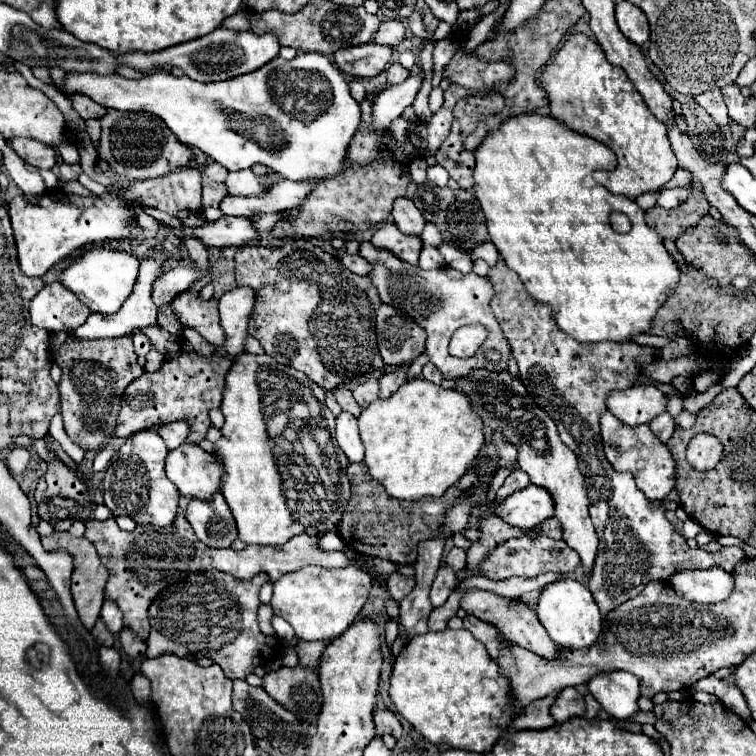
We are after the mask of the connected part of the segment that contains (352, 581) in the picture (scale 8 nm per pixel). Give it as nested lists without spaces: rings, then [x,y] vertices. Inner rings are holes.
[[[349,564],[345,568],[323,568],[323,566],[305,566],[295,572],[287,572],[277,580],[271,606],[273,612],[285,618],[297,638],[301,640],[333,640],[341,636],[349,624],[357,618],[363,608],[373,578],[369,572],[359,568],[357,564]]]

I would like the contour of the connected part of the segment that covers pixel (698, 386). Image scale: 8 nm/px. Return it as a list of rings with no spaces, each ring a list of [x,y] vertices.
[[[701,372],[699,376],[695,376],[693,378],[693,388],[697,390],[697,392],[705,392],[711,384],[715,384],[715,382],[719,382],[721,378],[717,376],[717,374],[711,374],[711,372]]]

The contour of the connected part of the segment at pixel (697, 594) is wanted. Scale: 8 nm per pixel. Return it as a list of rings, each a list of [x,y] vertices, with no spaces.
[[[719,566],[707,570],[681,570],[669,578],[677,594],[699,604],[717,604],[733,592],[733,574]]]

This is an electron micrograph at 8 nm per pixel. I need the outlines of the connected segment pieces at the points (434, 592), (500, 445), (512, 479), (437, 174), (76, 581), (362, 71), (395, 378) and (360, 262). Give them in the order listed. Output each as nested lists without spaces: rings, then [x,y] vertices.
[[[441,566],[435,580],[433,580],[433,586],[431,586],[431,604],[441,606],[447,600],[447,596],[451,594],[455,584],[457,584],[455,572],[447,566]]]
[[[493,434],[491,442],[497,446],[497,470],[517,464],[517,448],[511,442],[503,440],[501,434]]]
[[[515,468],[509,476],[507,476],[507,480],[503,482],[503,486],[497,490],[497,502],[503,502],[509,494],[513,494],[513,492],[517,492],[517,490],[523,490],[525,486],[529,486],[531,482],[529,482],[529,476],[521,470],[521,468]]]
[[[433,164],[433,166],[427,168],[427,178],[429,178],[431,182],[435,182],[437,186],[445,186],[447,180],[449,180],[449,174],[447,174],[447,170],[445,170],[443,166]]]
[[[55,532],[51,536],[45,536],[41,538],[43,542],[43,548],[47,552],[55,552],[55,550],[65,550],[71,554],[73,562],[75,562],[75,570],[73,570],[73,576],[71,576],[71,594],[73,594],[73,602],[75,602],[75,608],[77,608],[77,614],[79,614],[79,620],[83,622],[83,626],[87,630],[91,630],[99,618],[99,612],[101,612],[101,606],[103,606],[103,592],[105,592],[105,584],[107,584],[107,568],[101,564],[99,556],[97,556],[97,550],[95,546],[85,540],[85,538],[75,538],[71,536],[69,532]]]
[[[375,42],[337,50],[335,54],[335,64],[339,66],[339,70],[355,78],[377,76],[381,70],[385,70],[389,60],[391,60],[391,48]]]
[[[409,364],[397,368],[395,372],[389,372],[389,374],[383,374],[379,378],[379,384],[381,384],[381,392],[379,392],[379,398],[387,398],[391,396],[393,392],[397,392],[397,388],[407,382],[407,370],[409,370]]]
[[[341,252],[341,254],[337,256],[337,260],[339,260],[347,270],[351,270],[351,272],[355,272],[355,274],[359,274],[359,276],[367,276],[369,270],[371,270],[371,264],[369,264],[365,258],[361,258],[359,254]]]

